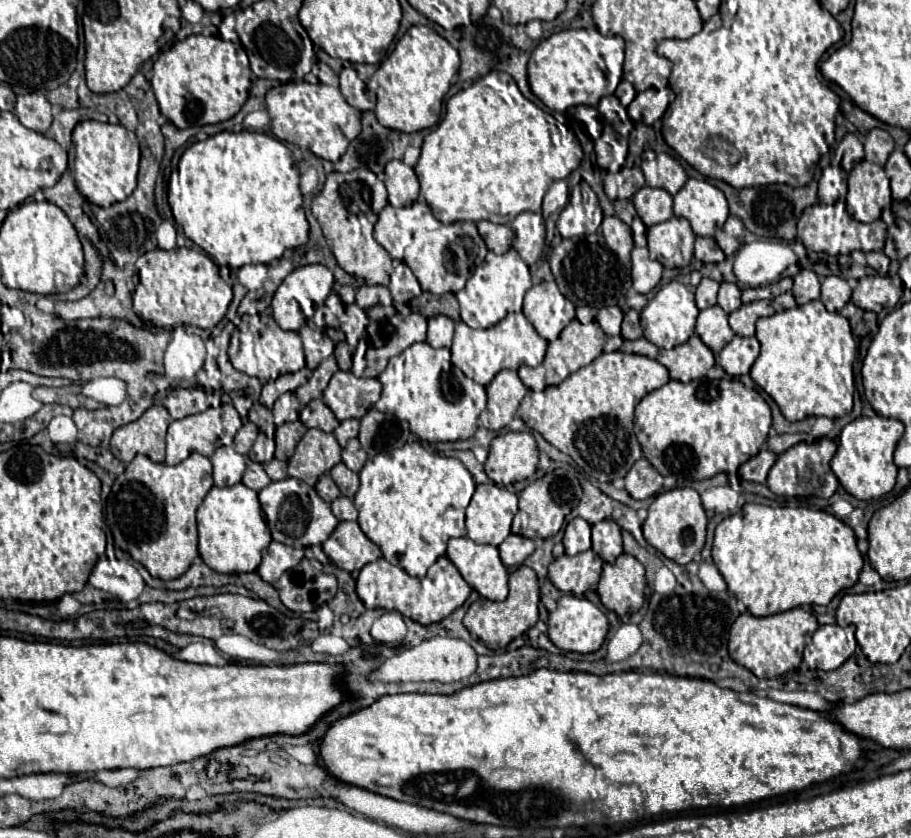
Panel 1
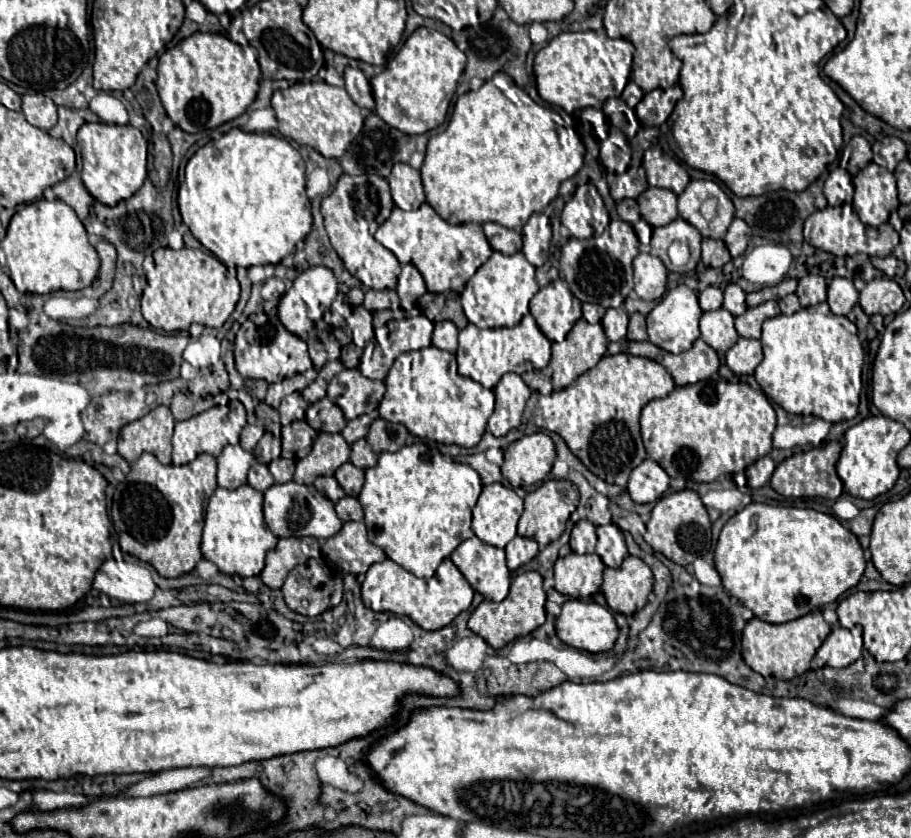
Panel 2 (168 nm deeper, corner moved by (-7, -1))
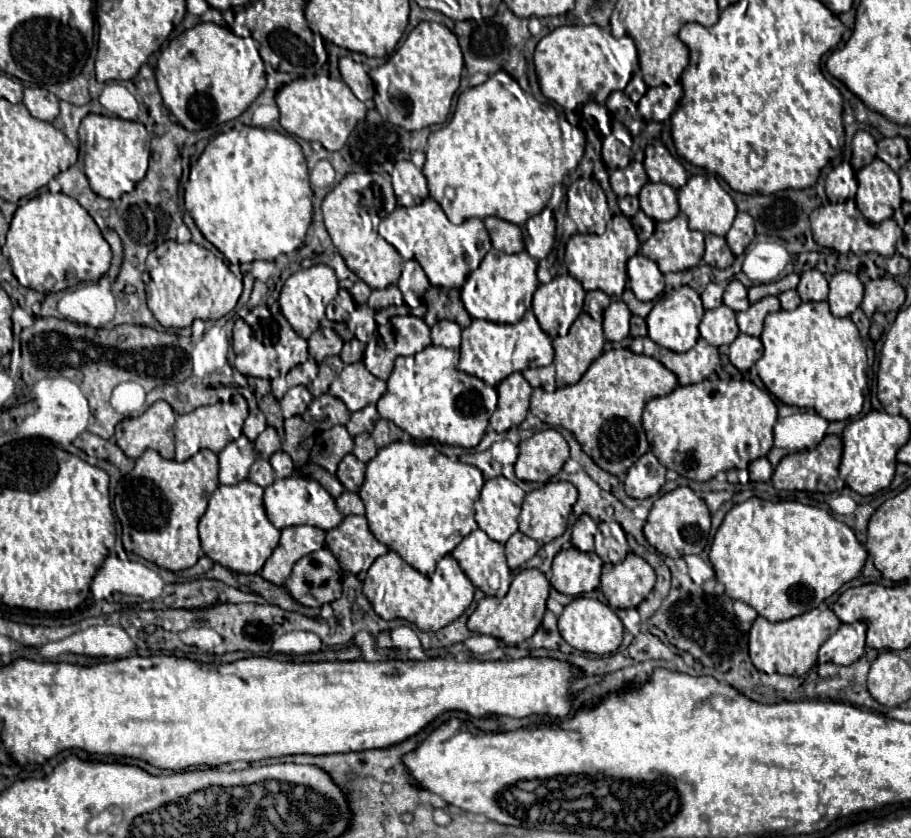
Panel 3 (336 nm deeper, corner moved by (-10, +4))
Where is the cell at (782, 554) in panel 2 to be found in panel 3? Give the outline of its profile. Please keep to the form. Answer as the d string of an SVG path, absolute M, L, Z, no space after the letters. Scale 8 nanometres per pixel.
M752 497L744 503L736 503L726 513L714 535L708 557L716 571L716 579L726 589L726 595L744 601L754 607L760 617L776 623L808 613L836 593L844 583L852 581L862 571L868 551L858 543L854 531L846 523L836 521L828 511L798 501L772 503Z

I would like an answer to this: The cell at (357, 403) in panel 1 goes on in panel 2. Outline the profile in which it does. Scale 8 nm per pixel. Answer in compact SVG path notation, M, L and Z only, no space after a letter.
M357 368L339 372L327 388L327 398L335 402L347 420L361 414L375 416L385 394L385 384L381 380L365 378Z

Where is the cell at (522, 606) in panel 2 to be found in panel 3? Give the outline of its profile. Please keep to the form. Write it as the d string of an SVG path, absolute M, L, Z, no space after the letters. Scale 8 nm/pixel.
M524 569L514 577L512 587L508 589L508 593L502 599L484 597L478 603L476 611L468 619L468 629L478 635L492 635L492 637L504 641L506 645L518 645L524 639L532 637L534 631L538 629L538 625L544 617L544 611L546 611L548 591L550 591L550 583L542 571Z

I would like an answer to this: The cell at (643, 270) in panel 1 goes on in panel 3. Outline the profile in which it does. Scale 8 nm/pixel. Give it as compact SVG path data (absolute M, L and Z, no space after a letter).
M644 255L630 257L626 263L626 273L628 273L628 285L634 291L636 299L640 301L654 301L664 291L664 275L660 273L658 265L654 261L648 261Z

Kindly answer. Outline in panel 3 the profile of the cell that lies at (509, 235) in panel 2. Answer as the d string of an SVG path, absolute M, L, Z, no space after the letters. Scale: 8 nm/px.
M486 217L484 225L488 229L488 235L490 235L494 249L504 251L508 255L520 253L524 249L522 231L520 231L518 225L504 221L504 219L498 219L498 217Z

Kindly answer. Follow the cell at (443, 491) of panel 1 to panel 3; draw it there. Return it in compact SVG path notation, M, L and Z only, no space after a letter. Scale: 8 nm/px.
M396 441L388 447L378 449L378 455L368 461L366 479L358 495L364 501L365 517L372 535L380 543L396 551L416 571L430 575L434 573L436 563L444 555L452 553L452 549L478 527L474 521L474 503L480 497L482 485L484 485L482 473L474 465L466 465L442 455L440 451L434 449L434 445Z

